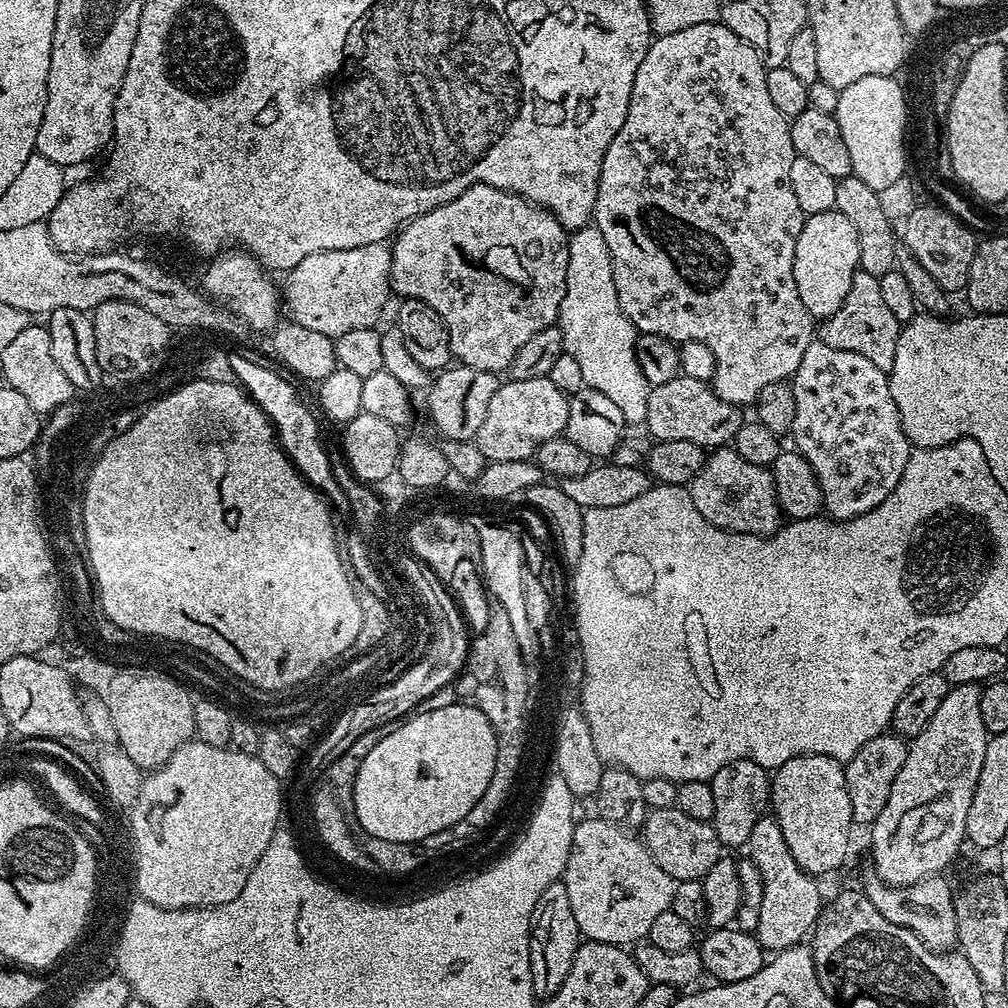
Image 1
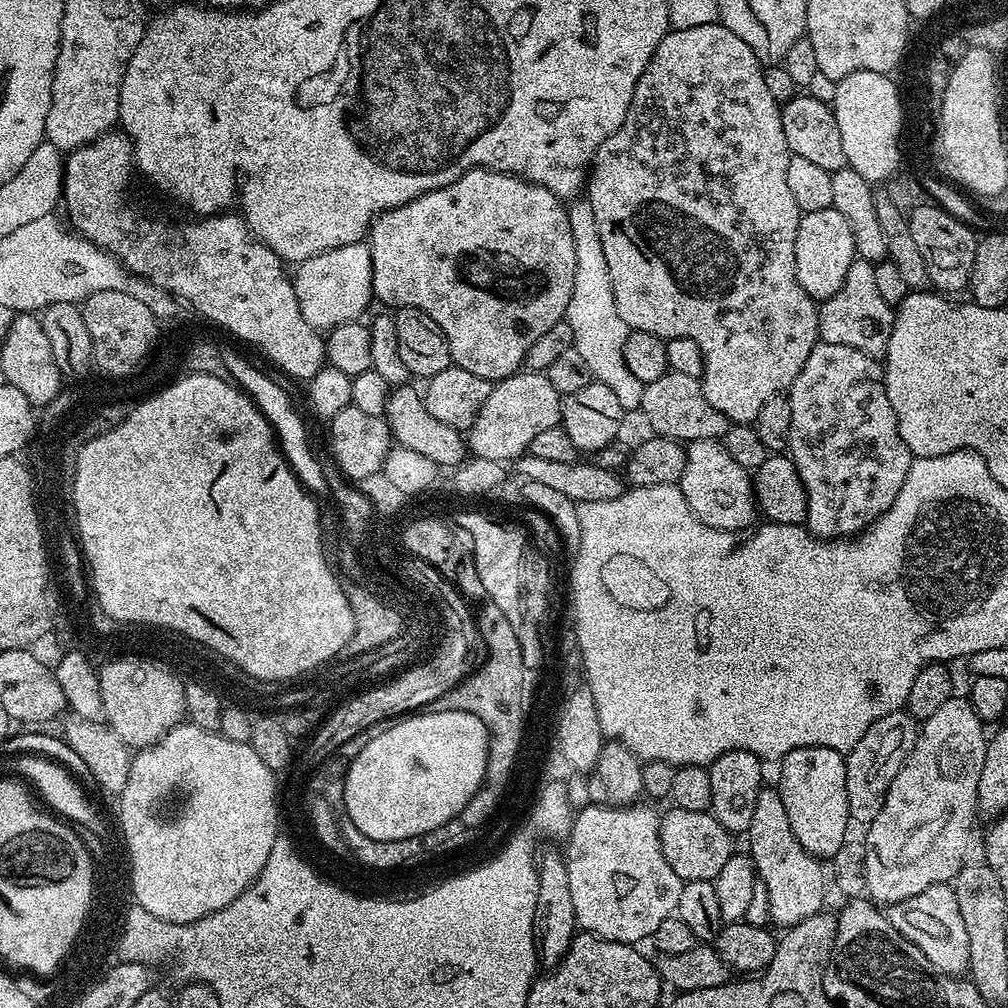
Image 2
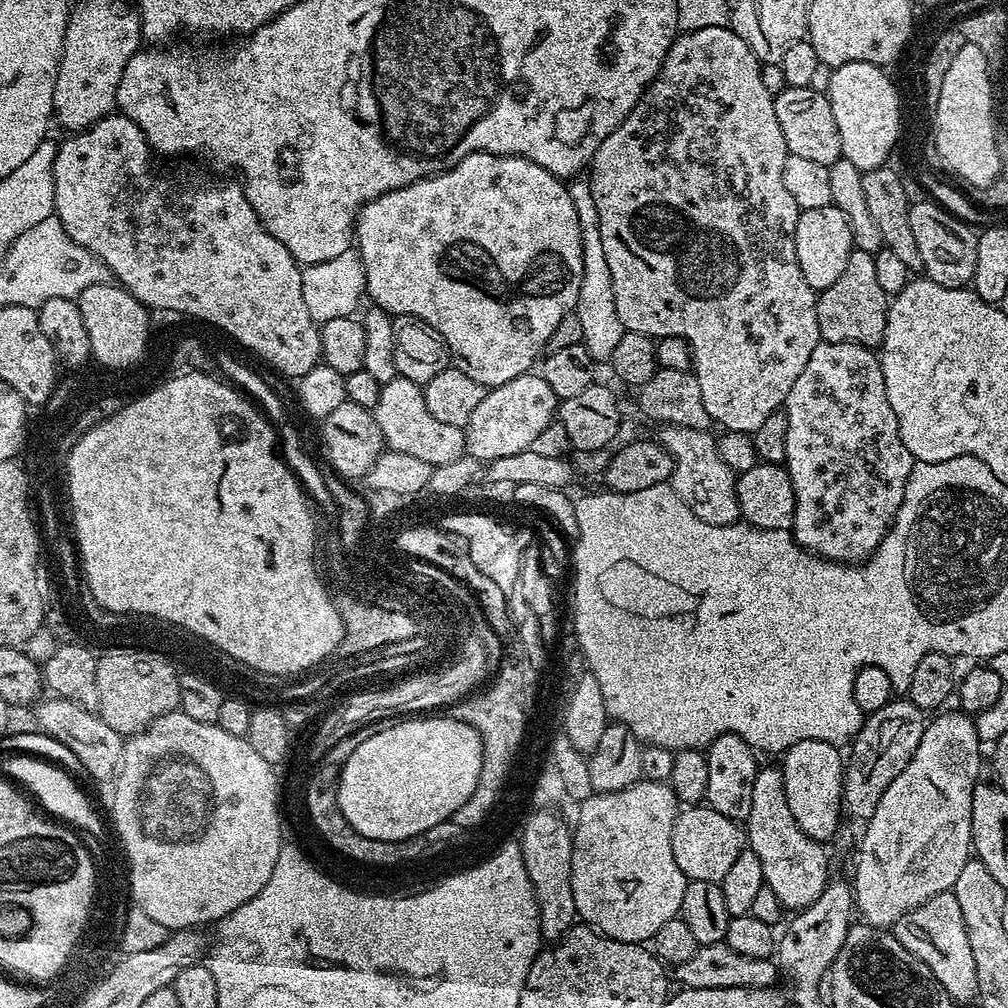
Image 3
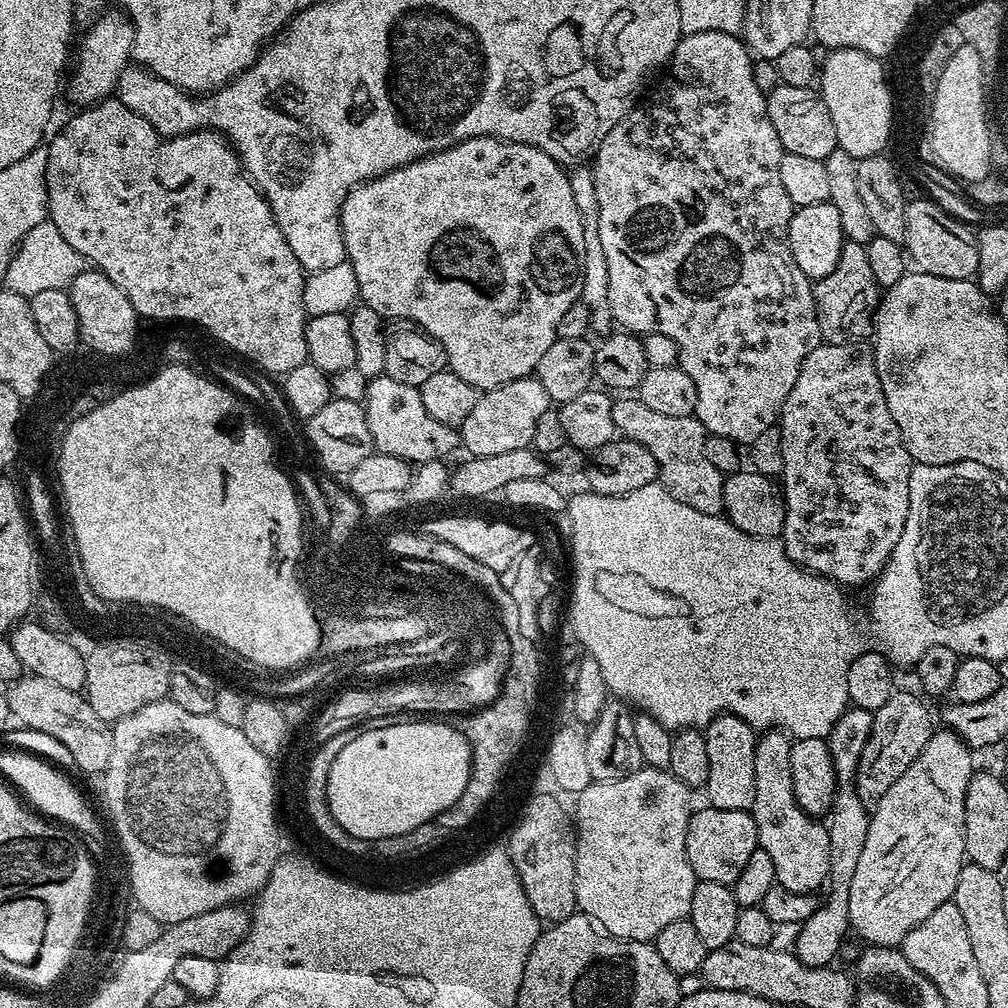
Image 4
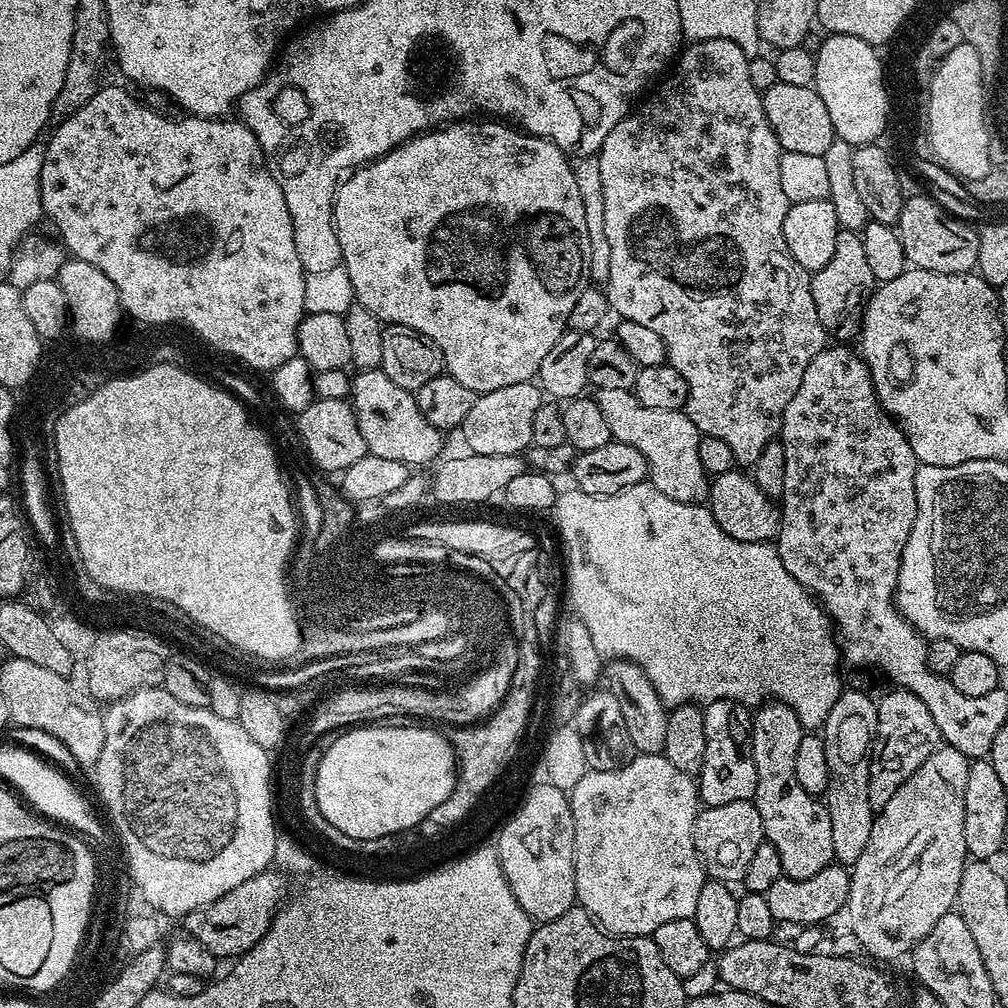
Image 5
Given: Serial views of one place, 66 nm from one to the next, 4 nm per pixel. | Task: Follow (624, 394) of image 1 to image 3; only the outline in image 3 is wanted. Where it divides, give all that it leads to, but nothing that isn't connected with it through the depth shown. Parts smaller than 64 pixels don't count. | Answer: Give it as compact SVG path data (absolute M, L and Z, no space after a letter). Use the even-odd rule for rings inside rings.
M573 179L568 184L568 193L570 202L574 202L574 210L578 210L578 222L582 230L582 286L578 290L578 302L574 311L582 322L582 343L590 350L593 361L607 361L614 346L618 346L618 342L624 337L626 329L614 306L614 286L610 266L606 266L606 250L602 250L598 206L594 206L592 185L587 179Z

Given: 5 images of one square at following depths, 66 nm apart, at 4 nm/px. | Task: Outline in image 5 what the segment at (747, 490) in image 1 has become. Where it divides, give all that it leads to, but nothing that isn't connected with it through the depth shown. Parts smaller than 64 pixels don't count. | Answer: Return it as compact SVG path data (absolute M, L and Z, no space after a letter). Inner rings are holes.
M599 390L594 399L602 406L602 414L610 425L613 440L634 446L646 458L648 480L666 498L683 504L704 504L708 498L710 477L698 462L698 442L702 433L696 429L687 411L650 410L642 406L632 390Z

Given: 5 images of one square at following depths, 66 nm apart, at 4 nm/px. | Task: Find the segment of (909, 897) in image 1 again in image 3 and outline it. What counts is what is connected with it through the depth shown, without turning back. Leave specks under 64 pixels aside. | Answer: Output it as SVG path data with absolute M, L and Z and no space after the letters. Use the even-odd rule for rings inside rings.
M946 891L930 898L920 908L901 918L894 925L894 935L910 954L914 954L926 966L930 966L930 974L962 1006L977 999L978 974L974 970L974 953L970 950L970 938L966 934L966 922L962 922L962 910L958 906L958 898L952 891Z

